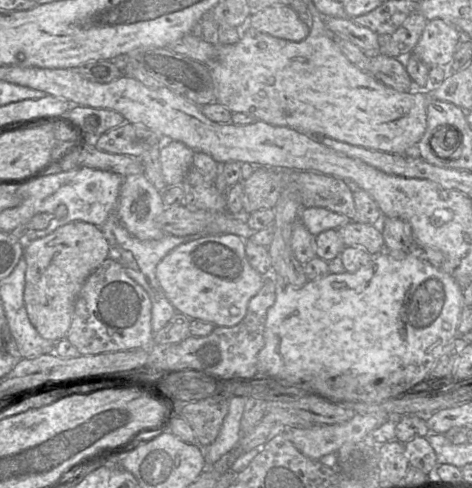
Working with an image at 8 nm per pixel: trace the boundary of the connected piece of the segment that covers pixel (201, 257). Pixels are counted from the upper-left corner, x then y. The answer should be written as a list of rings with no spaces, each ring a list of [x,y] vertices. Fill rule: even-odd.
[[[211,234],[181,244],[170,251],[158,263],[156,277],[175,310],[192,320],[212,323],[215,327],[233,327],[240,323],[246,315],[250,299],[261,289],[265,278],[249,264],[245,243],[236,234]]]

